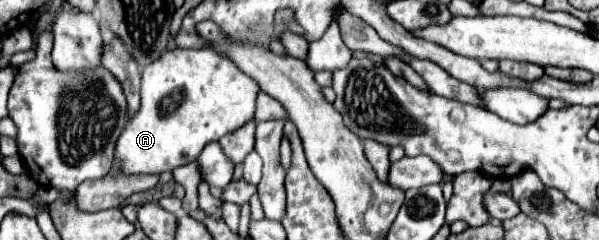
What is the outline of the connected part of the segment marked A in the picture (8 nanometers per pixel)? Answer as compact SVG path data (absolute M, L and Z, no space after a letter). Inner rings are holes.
M212 48L164 52L142 72L142 106L126 122L116 144L114 170L120 168L124 174L162 174L194 162L206 144L252 120L258 92L260 88L250 76Z

